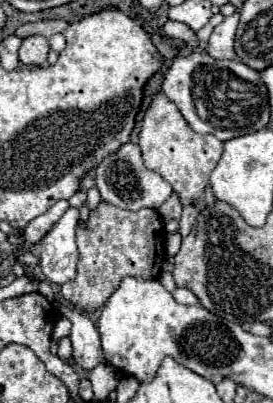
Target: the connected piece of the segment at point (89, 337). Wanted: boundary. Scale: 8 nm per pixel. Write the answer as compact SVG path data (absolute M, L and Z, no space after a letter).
M64 304L60 306L60 310L62 310L62 316L66 316L72 322L70 340L72 340L72 348L74 348L74 360L82 368L92 370L94 366L98 366L104 360L98 328L94 326L94 322L88 316L80 314L78 310L70 310Z

